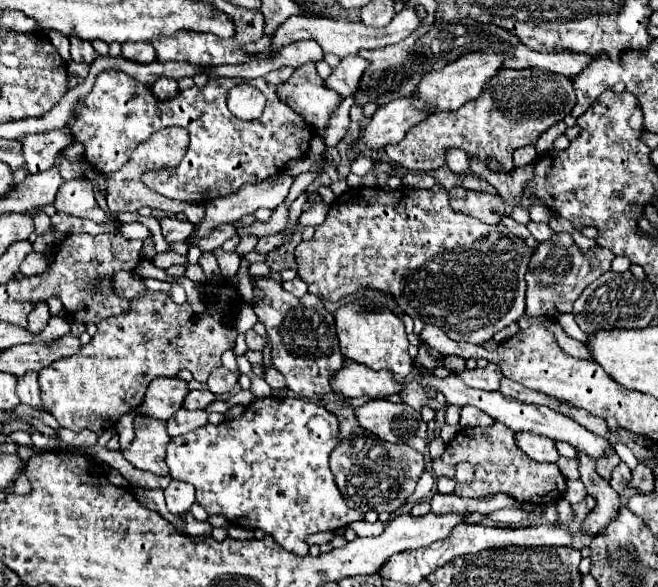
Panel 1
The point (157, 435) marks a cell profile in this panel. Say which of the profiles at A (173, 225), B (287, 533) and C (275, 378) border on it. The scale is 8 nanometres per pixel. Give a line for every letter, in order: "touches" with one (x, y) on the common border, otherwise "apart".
A: apart
B: touches (165, 456)
C: apart

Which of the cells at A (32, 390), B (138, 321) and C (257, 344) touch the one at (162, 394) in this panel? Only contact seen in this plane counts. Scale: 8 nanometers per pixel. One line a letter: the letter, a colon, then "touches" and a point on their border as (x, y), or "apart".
A: apart
B: touches (148, 387)
C: apart

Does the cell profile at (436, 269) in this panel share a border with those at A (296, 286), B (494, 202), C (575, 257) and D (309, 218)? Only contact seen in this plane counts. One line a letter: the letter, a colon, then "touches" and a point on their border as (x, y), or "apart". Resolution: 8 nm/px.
A: touches (304, 282)
B: touches (467, 214)
C: touches (525, 281)
D: touches (325, 217)

